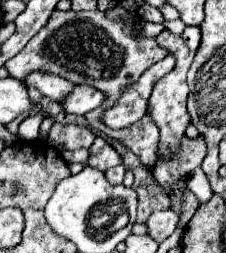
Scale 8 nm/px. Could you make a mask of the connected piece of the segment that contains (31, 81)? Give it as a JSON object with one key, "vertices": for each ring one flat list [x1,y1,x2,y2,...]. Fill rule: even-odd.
{"vertices":[[36,71,30,73,24,81,26,81,26,85,32,85,38,91,42,91,52,101,60,101,74,87,70,81,66,81,66,79,58,77,58,75,52,75,52,73,36,73]]}

